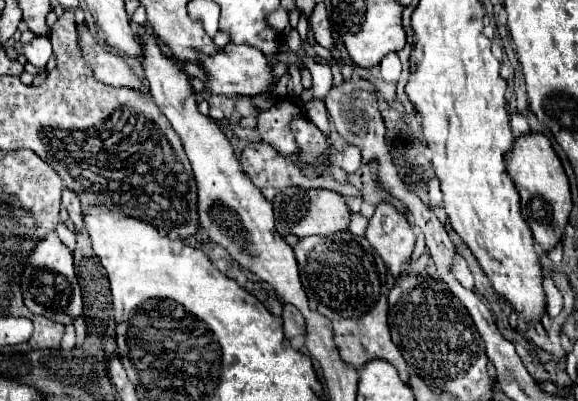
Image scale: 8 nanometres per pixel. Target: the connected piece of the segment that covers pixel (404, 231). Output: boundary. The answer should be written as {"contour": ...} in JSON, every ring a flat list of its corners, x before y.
{"contour":[[383,202,375,208,365,238,381,256,391,276,399,278,403,266,411,260,415,246,415,234,407,218,401,212,397,212,391,204]]}

